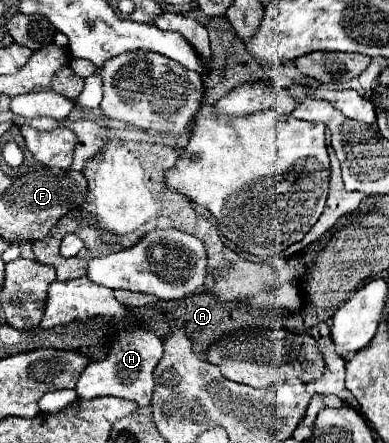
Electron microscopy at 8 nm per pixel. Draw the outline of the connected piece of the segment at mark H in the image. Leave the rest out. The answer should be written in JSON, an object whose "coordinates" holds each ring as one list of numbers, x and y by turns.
{"coordinates":[[124,327,112,341,108,349,108,359,90,363,76,385,76,393,80,399,96,399,96,397,122,397,138,403,138,407,150,405,150,397,154,391,154,367,162,357,162,341,144,327]]}

